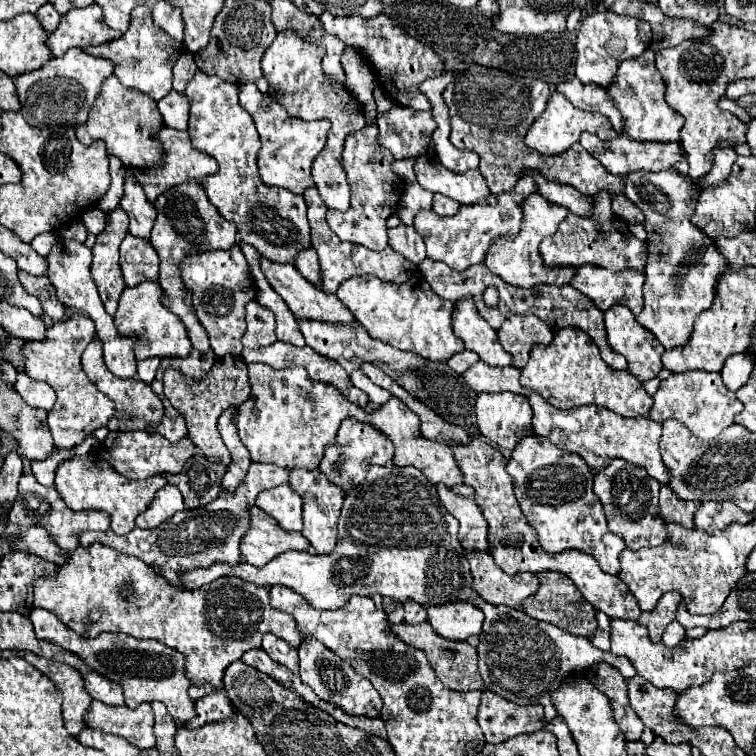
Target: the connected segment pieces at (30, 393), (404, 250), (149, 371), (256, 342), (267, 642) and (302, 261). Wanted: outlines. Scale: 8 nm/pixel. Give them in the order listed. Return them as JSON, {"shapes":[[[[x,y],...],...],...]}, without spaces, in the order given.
{"shapes":[[[[24,372],[18,374],[16,392],[22,396],[22,400],[24,400],[28,406],[40,408],[40,410],[46,410],[46,412],[54,406],[54,400],[56,400],[54,390],[52,390],[46,382],[30,380]]],[[[396,226],[388,230],[388,244],[390,248],[394,248],[398,254],[402,254],[406,260],[410,260],[412,264],[420,264],[426,258],[426,246],[424,240],[418,236],[418,232],[414,232],[412,226]]],[[[148,358],[148,360],[138,362],[138,378],[142,378],[148,384],[152,384],[158,364],[160,364],[160,358]]],[[[248,302],[246,304],[246,334],[242,336],[242,344],[244,348],[262,348],[262,346],[270,346],[276,342],[276,322],[274,322],[274,314],[260,306],[258,302]]],[[[266,634],[264,642],[262,642],[264,652],[278,664],[286,666],[290,672],[298,674],[298,648],[288,644],[286,640],[274,636],[274,634]]],[[[312,248],[302,250],[296,256],[296,268],[298,268],[298,272],[306,280],[310,280],[312,284],[318,284],[318,280],[320,280],[320,268],[318,268],[318,256],[316,256],[316,252]]]]}

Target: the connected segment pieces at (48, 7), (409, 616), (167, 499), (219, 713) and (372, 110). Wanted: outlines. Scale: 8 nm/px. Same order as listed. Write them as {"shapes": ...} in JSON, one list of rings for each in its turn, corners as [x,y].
{"shapes":[[[[44,4],[42,8],[38,8],[36,18],[38,18],[40,26],[42,26],[42,28],[44,28],[48,34],[50,34],[50,32],[54,32],[54,30],[56,30],[56,26],[58,26],[58,22],[60,22],[58,12],[54,12],[52,4]]],[[[404,604],[404,622],[408,624],[422,624],[426,622],[426,610],[420,604]]],[[[166,484],[158,492],[158,496],[154,498],[154,504],[146,512],[142,512],[142,516],[138,516],[136,526],[138,528],[156,528],[156,526],[160,526],[162,522],[170,520],[176,512],[180,512],[184,508],[186,506],[184,506],[180,490],[176,486]]],[[[212,692],[204,698],[200,698],[196,704],[194,704],[194,710],[196,710],[196,716],[188,722],[184,722],[184,728],[200,728],[204,726],[206,722],[212,722],[212,720],[222,720],[226,716],[230,716],[232,712],[232,706],[226,698],[226,692]]],[[[346,48],[342,52],[342,68],[346,72],[346,88],[364,104],[364,112],[370,114],[370,118],[376,118],[376,104],[372,98],[374,84],[372,84],[370,66],[358,60],[352,48]]]]}

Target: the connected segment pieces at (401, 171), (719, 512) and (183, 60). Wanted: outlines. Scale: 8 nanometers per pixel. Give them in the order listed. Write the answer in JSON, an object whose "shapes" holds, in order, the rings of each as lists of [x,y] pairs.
{"shapes":[[[[416,158],[394,162],[394,172],[398,172],[398,176],[402,176],[406,182],[412,182],[414,180],[414,164],[416,164]]],[[[704,502],[694,514],[694,524],[696,528],[710,534],[716,530],[724,530],[732,522],[746,524],[752,518],[752,514],[740,510],[734,502]]],[[[190,52],[186,54],[180,54],[176,66],[174,66],[174,90],[184,94],[184,84],[186,80],[190,80],[190,76],[194,76],[196,72],[196,62],[194,62],[194,56]]]]}

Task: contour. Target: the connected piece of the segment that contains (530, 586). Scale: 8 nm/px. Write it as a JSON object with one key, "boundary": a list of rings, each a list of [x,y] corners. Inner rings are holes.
{"boundary":[[[466,552],[466,560],[470,564],[474,592],[490,604],[516,608],[526,596],[534,594],[538,588],[538,578],[534,574],[522,572],[508,576],[494,564],[494,558],[488,552]]]}

